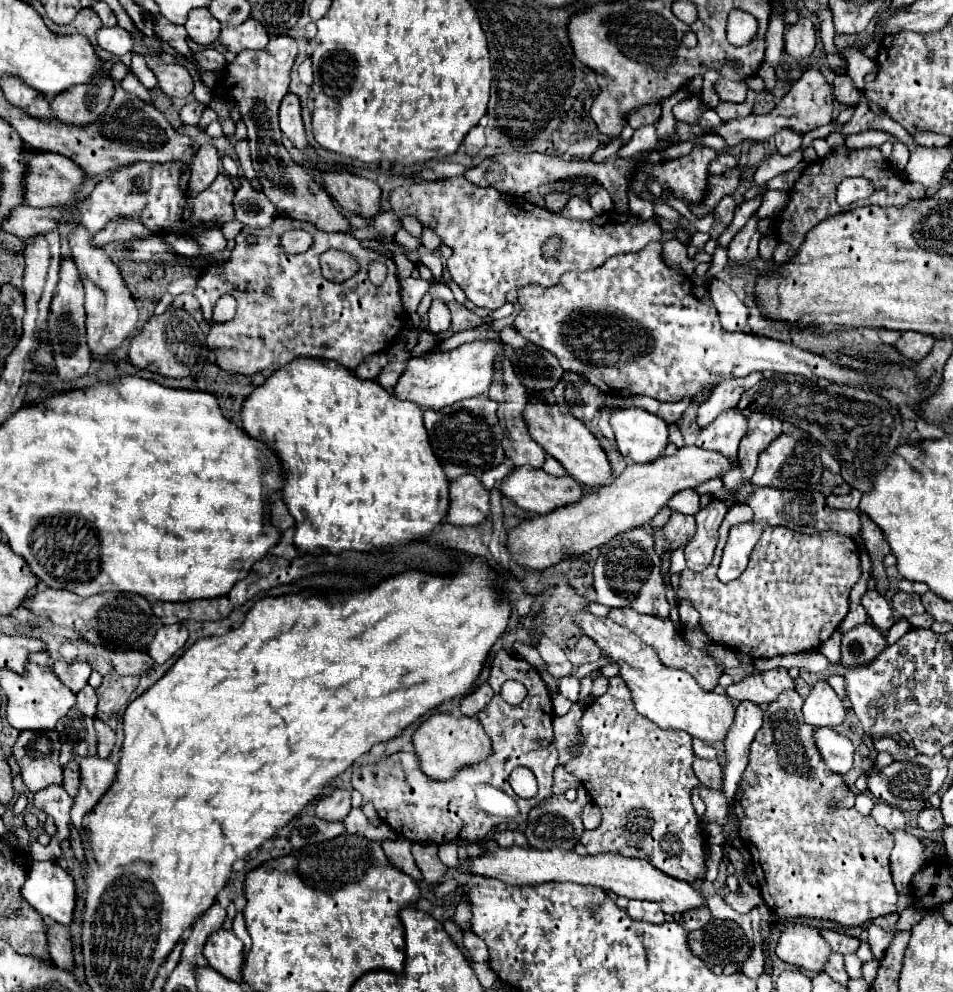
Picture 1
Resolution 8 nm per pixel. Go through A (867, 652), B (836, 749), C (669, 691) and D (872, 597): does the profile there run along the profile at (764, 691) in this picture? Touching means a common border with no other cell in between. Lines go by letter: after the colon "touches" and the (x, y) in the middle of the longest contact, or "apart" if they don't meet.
A: apart
B: apart
C: touches (731, 698)
D: apart

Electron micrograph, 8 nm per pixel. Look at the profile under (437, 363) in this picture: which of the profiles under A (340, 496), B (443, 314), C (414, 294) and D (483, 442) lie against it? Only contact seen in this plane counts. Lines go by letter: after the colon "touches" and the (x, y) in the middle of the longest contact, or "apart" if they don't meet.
A: touches (408, 399)
B: apart
C: apart
D: touches (454, 403)

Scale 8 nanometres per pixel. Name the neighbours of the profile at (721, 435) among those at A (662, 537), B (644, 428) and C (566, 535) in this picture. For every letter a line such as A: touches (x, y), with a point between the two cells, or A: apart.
A: apart
B: apart
C: touches (714, 450)

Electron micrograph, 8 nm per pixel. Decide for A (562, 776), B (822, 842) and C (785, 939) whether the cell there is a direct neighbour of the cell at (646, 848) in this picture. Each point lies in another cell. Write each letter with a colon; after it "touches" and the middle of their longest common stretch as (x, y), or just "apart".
A: touches (572, 774)
B: apart
C: apart

